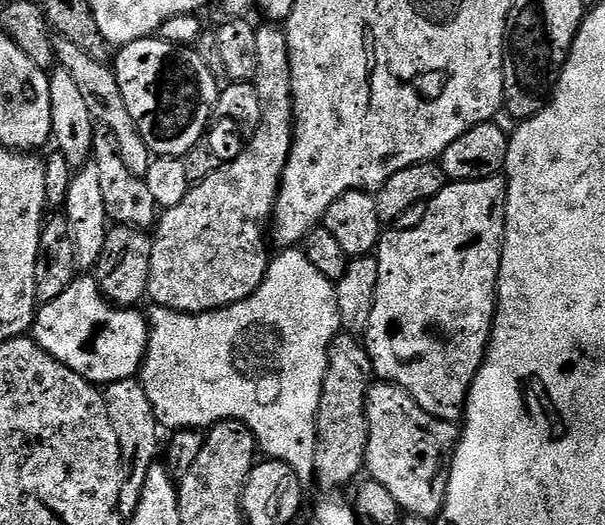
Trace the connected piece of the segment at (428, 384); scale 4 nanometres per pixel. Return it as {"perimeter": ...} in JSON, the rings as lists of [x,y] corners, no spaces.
{"perimeter":[[[502,175],[490,176],[484,180],[457,180],[448,182],[426,205],[423,217],[419,224],[407,228],[404,232],[384,231],[379,237],[377,255],[379,258],[379,281],[377,282],[377,294],[373,302],[373,314],[369,316],[369,326],[365,333],[365,347],[374,375],[380,381],[390,382],[401,386],[414,398],[417,406],[425,410],[438,420],[450,420],[459,422],[463,419],[463,409],[467,406],[467,395],[475,375],[479,372],[480,366],[487,353],[487,343],[491,340],[491,327],[495,325],[495,305],[499,291],[499,267],[503,257],[503,235],[507,225],[507,182]]]}

